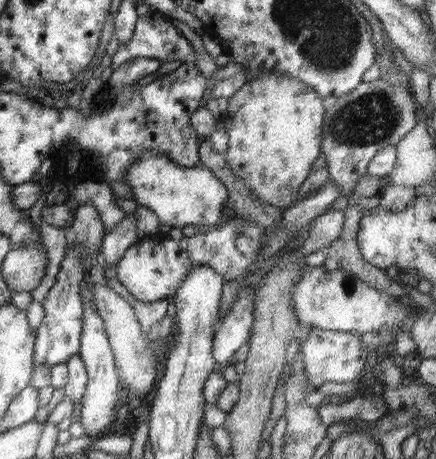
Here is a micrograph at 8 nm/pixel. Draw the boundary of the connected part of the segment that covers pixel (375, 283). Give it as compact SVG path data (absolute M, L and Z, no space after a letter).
M348 203L343 211L345 214L344 230L342 235L330 244L329 249L324 250L327 258L322 268L326 270L346 270L352 276L370 284L372 288L384 290L384 292L396 298L408 295L409 286L401 287L400 284L390 280L384 271L366 262L366 259L359 252L357 235L359 222L363 216L360 206Z

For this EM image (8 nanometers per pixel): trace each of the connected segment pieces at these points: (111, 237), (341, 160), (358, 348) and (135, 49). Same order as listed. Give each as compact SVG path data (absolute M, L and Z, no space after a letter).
M126 214L122 218L122 222L118 222L112 230L105 233L102 247L99 249L102 260L105 260L106 264L110 264L110 266L116 265L124 256L124 252L140 240L136 234L136 214Z
M382 78L364 81L350 93L331 100L323 120L323 153L330 181L338 185L340 193L351 195L375 155L388 144L397 145L418 124L416 106L418 101L404 82L390 83Z
M318 328L308 331L306 339L302 341L302 351L300 351L307 382L316 388L320 388L326 382L350 383L358 378L365 369L368 353L362 342L362 335Z
M146 14L136 21L131 41L117 47L112 56L112 70L127 60L140 57L188 62L190 54L194 56L190 42L176 28L150 28L150 14Z

